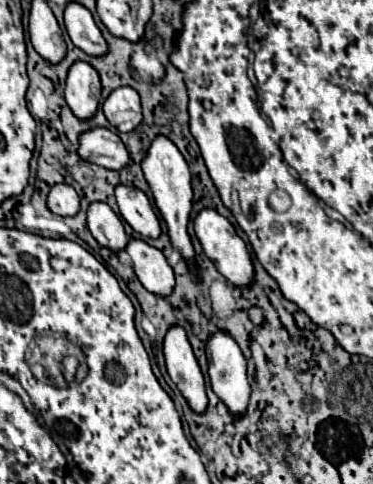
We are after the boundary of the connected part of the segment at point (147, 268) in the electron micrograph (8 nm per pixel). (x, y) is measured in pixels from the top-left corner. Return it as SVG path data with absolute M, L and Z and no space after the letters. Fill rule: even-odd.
M131 240L127 254L133 258L135 274L139 282L155 296L169 296L175 288L175 276L161 250L149 246L143 240Z

